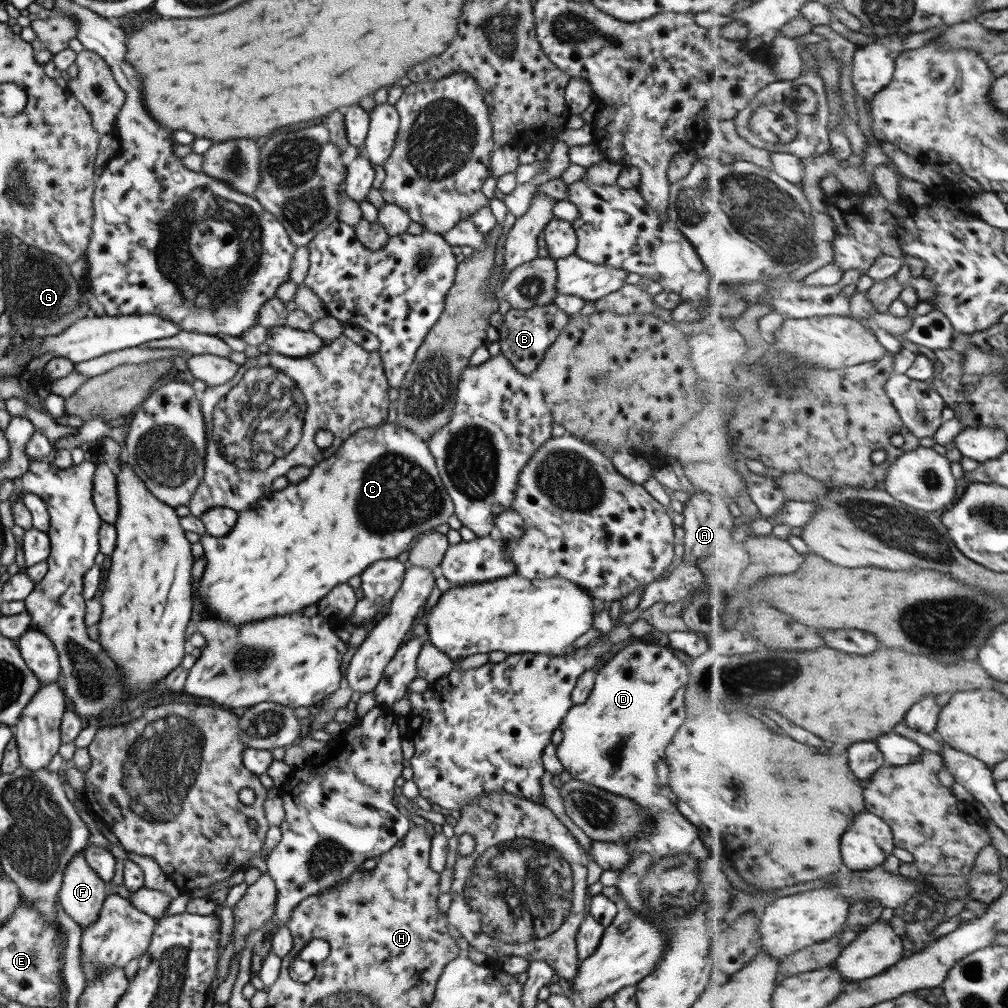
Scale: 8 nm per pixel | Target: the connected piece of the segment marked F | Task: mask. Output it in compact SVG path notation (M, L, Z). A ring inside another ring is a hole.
M77 851L64 868L62 885L58 891L59 903L65 914L71 920L74 920L82 930L97 919L101 904L107 894L107 884L103 883L103 880L100 880L99 876L87 865L87 862L83 859L83 853Z

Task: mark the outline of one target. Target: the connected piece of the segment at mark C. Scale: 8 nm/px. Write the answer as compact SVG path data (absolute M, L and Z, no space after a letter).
M385 422L373 429L359 430L343 440L342 446L339 446L335 455L309 468L309 473L301 482L288 483L281 490L269 490L261 498L255 500L253 504L247 506L245 510L240 511L236 516L235 525L229 530L229 533L222 537L207 534L199 535L199 543L204 550L205 562L207 562L203 573L201 573L201 579L199 579L199 587L197 587L201 606L209 616L215 616L217 620L227 620L233 626L259 622L259 620L283 616L289 612L300 612L301 608L305 608L309 604L316 604L335 585L345 583L351 576L362 573L363 569L366 569L371 563L379 559L396 558L400 552L407 548L413 536L421 534L423 531L433 531L434 527L445 523L452 514L454 512L451 499L441 482L433 456L429 453L423 439L395 423Z

